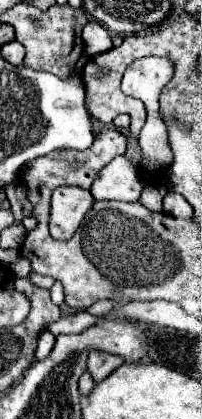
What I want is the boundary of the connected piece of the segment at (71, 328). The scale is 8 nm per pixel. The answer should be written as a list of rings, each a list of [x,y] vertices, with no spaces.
[[[79,312],[79,314],[73,314],[73,316],[61,316],[47,330],[51,330],[55,336],[59,336],[59,334],[77,334],[77,332],[87,330],[89,326],[95,326],[97,320],[99,320],[97,316],[91,316],[87,312]]]

